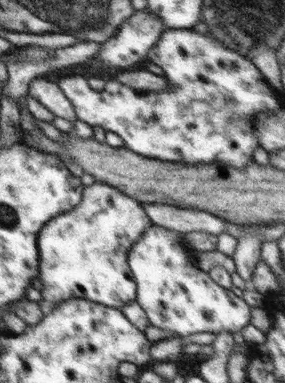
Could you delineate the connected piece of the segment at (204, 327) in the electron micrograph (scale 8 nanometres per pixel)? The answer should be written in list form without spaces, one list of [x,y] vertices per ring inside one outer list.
[[[151,224],[129,250],[127,263],[136,283],[136,302],[145,310],[150,325],[168,331],[169,335],[193,335],[193,333],[231,332],[243,329],[250,323],[252,307],[231,290],[215,283],[211,276],[201,270],[189,257],[191,247],[182,234],[172,229]]]

